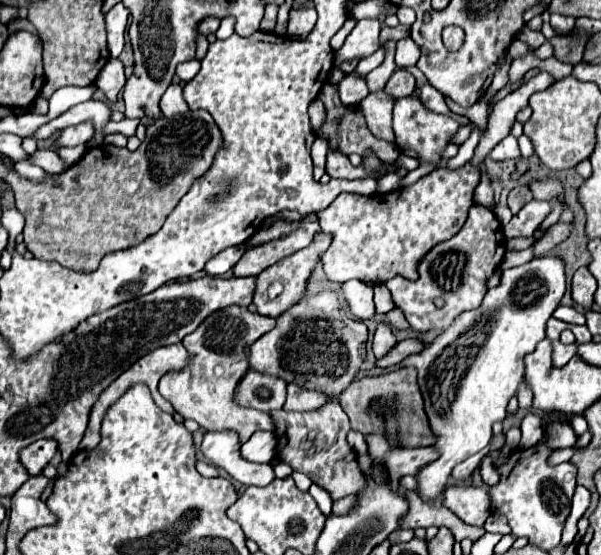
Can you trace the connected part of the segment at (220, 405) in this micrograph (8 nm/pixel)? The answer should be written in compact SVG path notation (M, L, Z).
M229 305L209 315L193 333L181 343L191 353L187 367L179 371L167 371L159 381L159 393L179 411L185 419L195 419L203 431L237 431L239 441L245 443L255 431L273 431L275 423L269 413L239 407L233 399L237 383L249 371L249 347L267 331L271 331L275 319L251 313L247 307Z

